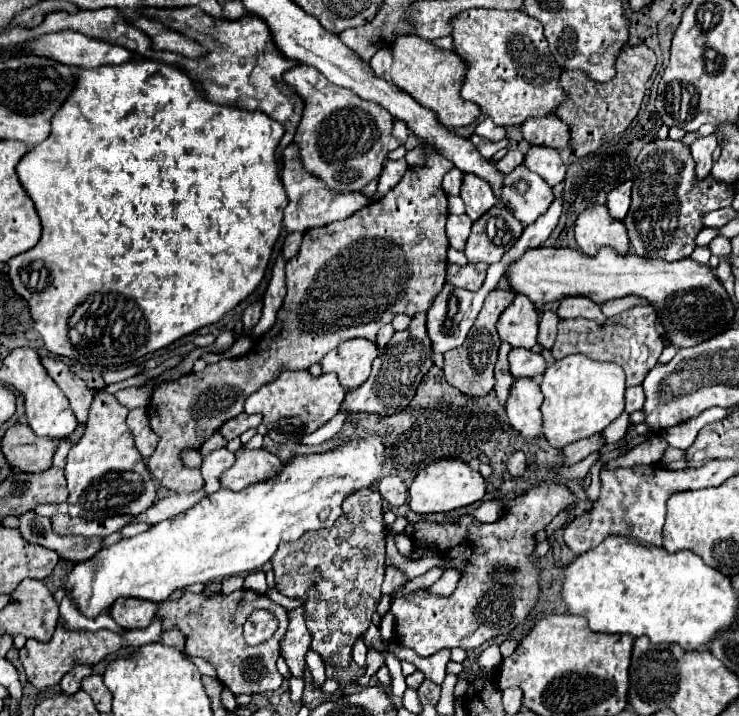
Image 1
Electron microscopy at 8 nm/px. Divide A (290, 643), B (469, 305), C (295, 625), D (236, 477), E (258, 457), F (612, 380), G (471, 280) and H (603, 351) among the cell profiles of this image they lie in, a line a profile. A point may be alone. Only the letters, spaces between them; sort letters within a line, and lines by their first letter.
A C
B
D E
F
G
H

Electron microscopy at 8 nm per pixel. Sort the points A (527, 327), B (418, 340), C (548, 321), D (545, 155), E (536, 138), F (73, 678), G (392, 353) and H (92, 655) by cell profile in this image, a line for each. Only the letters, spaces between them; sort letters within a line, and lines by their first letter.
A
B G
C
D
E
F
H

